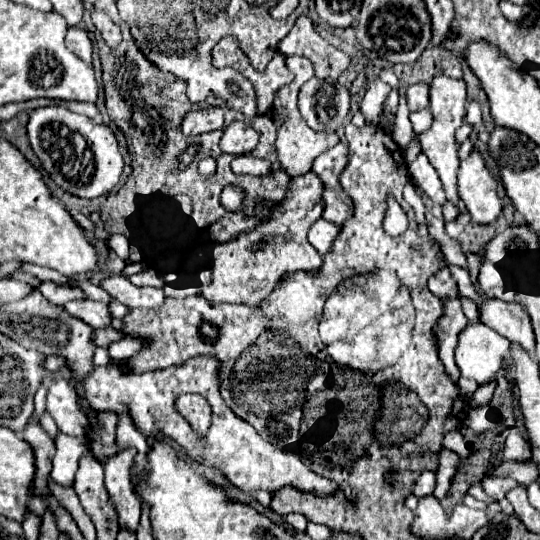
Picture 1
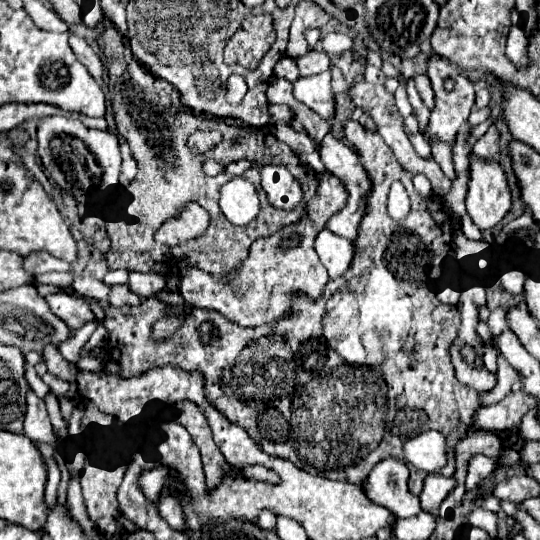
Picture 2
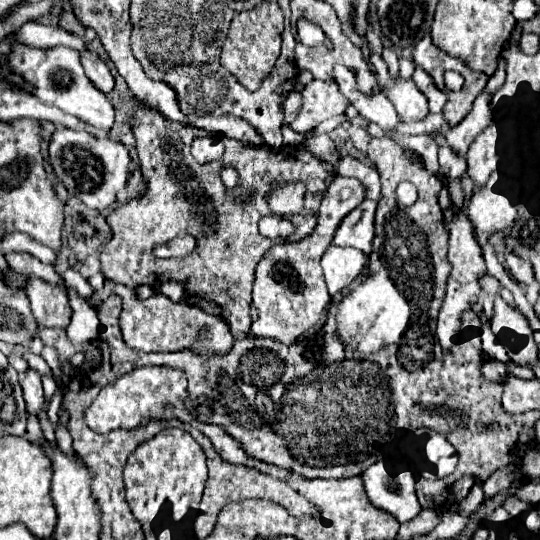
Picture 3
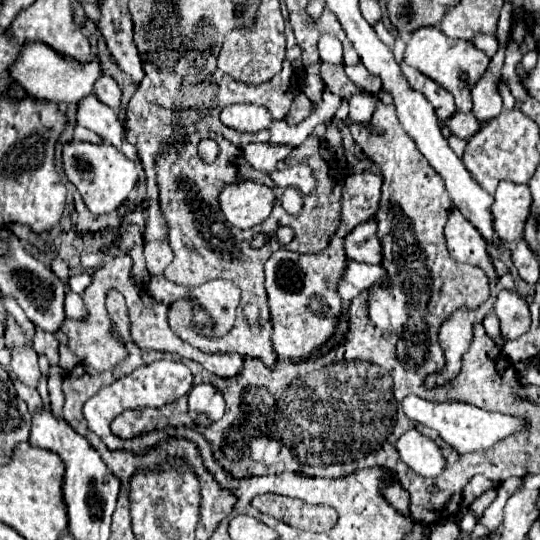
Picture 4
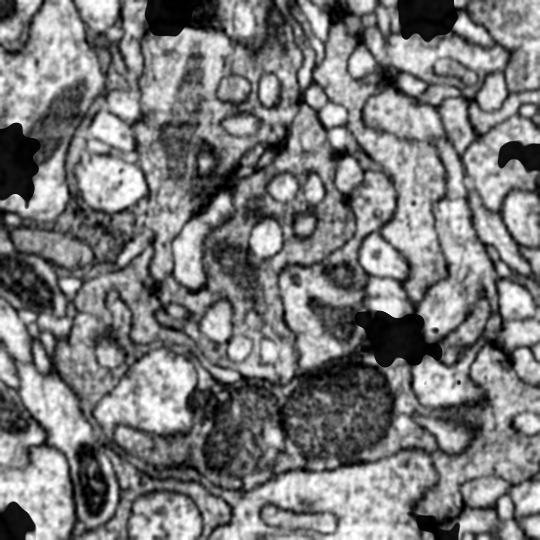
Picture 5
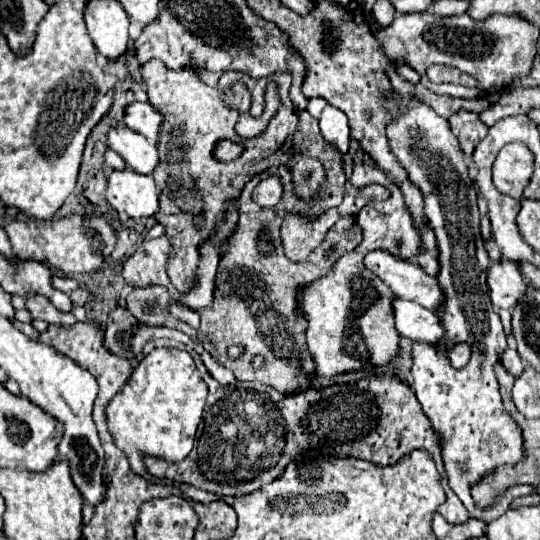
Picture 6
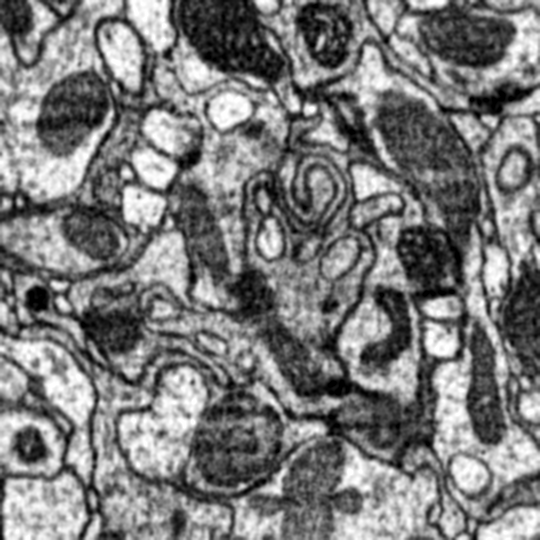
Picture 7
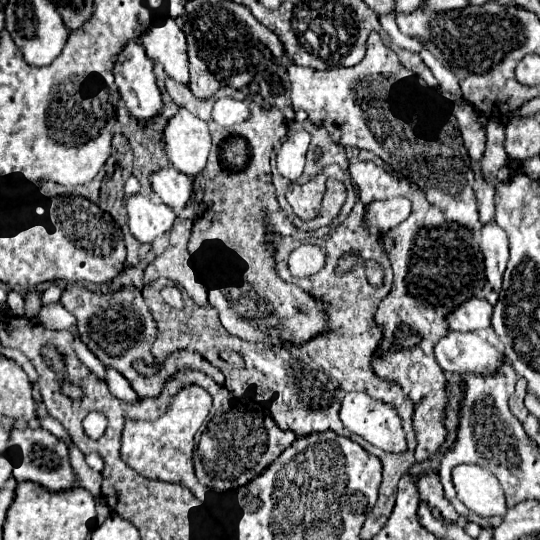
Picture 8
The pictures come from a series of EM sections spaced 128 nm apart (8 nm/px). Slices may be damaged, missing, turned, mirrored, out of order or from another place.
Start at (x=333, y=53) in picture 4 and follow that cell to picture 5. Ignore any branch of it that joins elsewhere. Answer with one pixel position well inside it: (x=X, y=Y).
(x=319, y=19)

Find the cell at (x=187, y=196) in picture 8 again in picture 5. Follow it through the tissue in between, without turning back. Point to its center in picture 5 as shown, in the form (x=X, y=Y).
(x=117, y=134)

